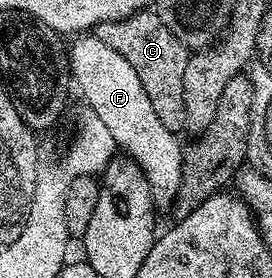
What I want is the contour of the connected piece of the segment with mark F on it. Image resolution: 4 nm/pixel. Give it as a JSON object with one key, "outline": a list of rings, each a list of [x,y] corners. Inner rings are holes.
{"outline":[[[80,35],[73,41],[76,42],[73,45],[71,42],[68,49],[68,63],[75,88],[76,85],[80,88],[90,113],[106,123],[106,129],[114,135],[117,146],[134,158],[138,167],[142,167],[153,206],[160,211],[171,210],[180,196],[183,179],[185,150],[180,145],[181,138],[158,119],[154,103],[150,103],[150,95],[146,95],[146,87],[142,87],[142,79],[138,79],[138,71],[134,71],[134,67],[130,67],[114,47],[102,43],[102,39],[94,35]]]}

